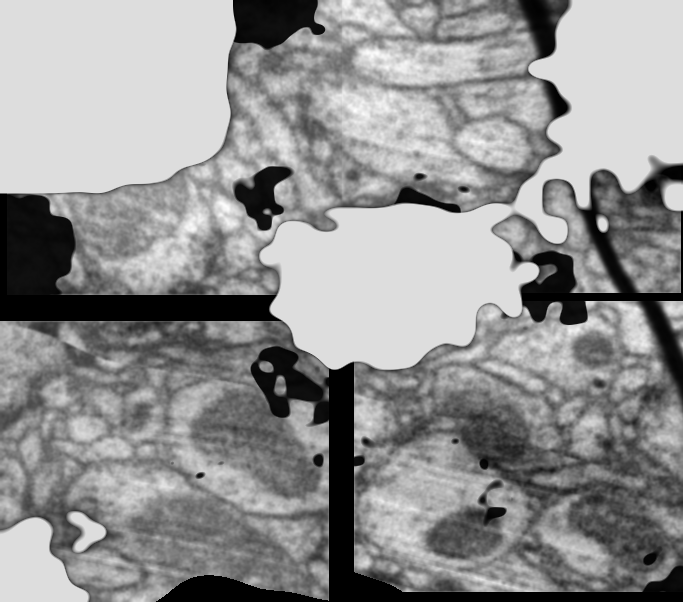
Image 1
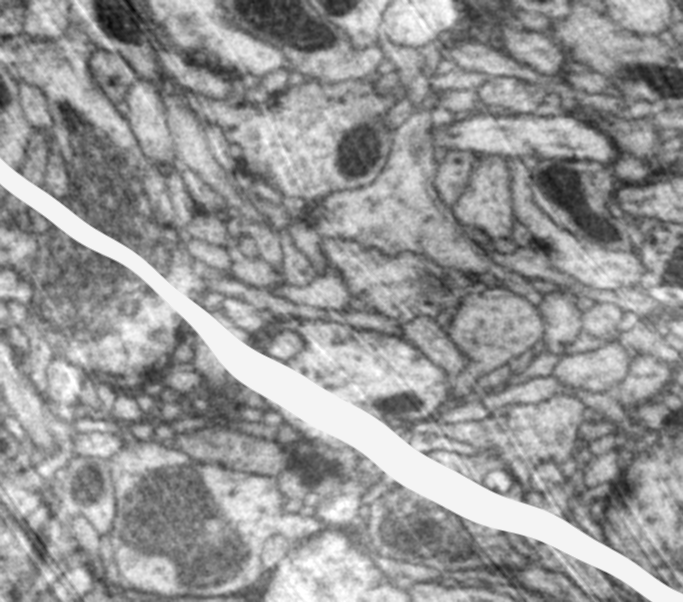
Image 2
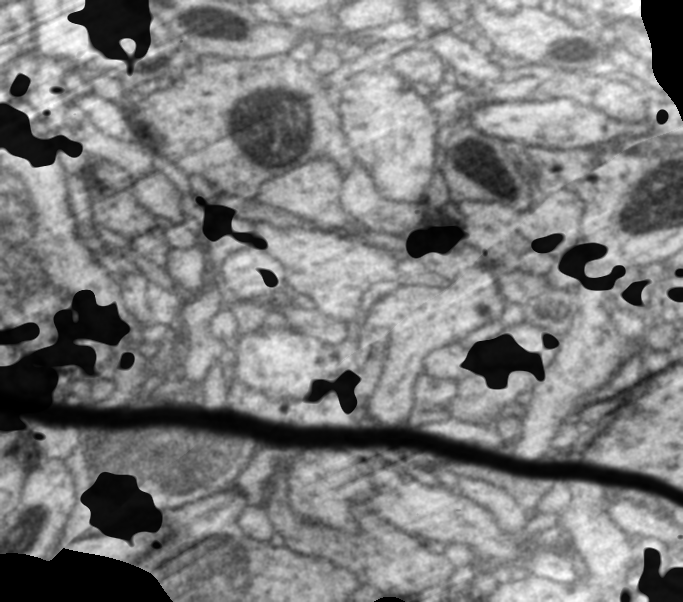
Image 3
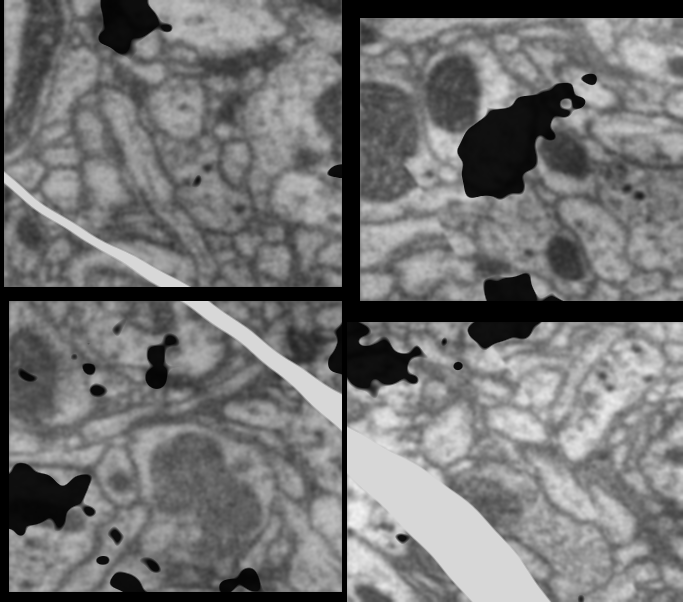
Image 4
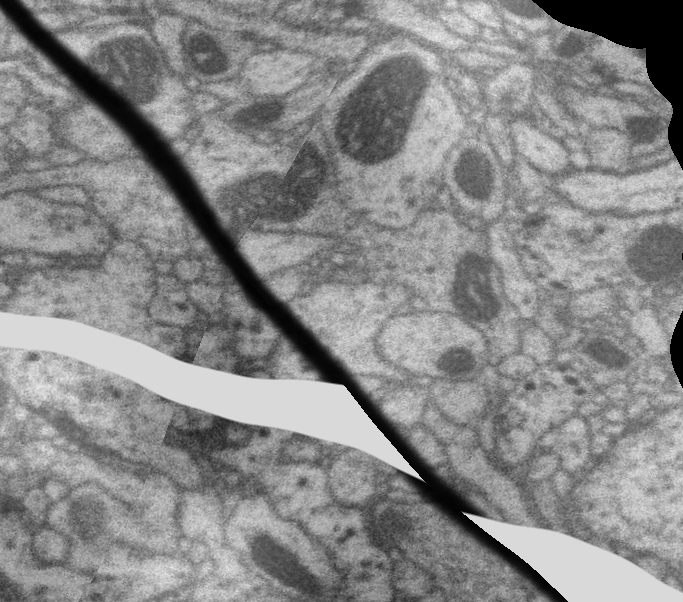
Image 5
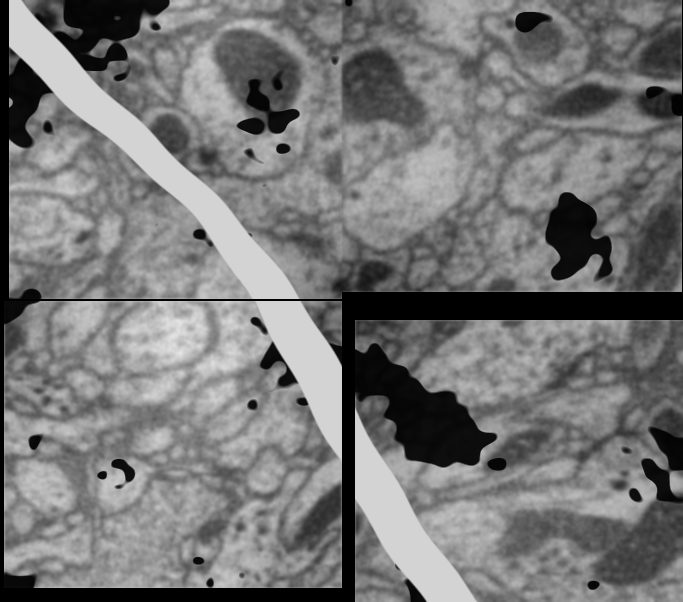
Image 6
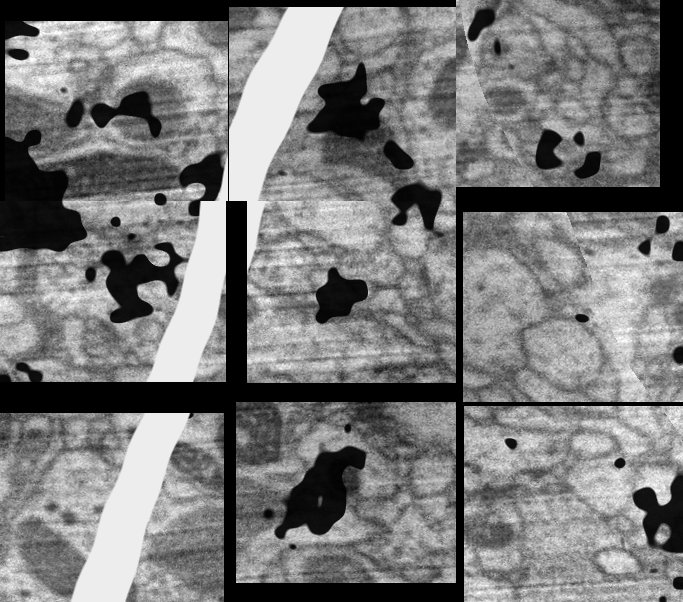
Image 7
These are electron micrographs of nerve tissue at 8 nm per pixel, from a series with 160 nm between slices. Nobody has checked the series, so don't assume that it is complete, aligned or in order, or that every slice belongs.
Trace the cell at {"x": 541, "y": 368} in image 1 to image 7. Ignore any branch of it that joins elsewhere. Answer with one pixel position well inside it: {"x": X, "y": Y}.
{"x": 536, "y": 388}

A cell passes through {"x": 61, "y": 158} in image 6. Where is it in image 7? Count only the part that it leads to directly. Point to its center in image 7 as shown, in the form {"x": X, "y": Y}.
{"x": 632, "y": 122}

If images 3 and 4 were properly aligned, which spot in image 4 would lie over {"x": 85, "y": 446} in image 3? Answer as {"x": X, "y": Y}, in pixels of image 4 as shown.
{"x": 143, "y": 497}

